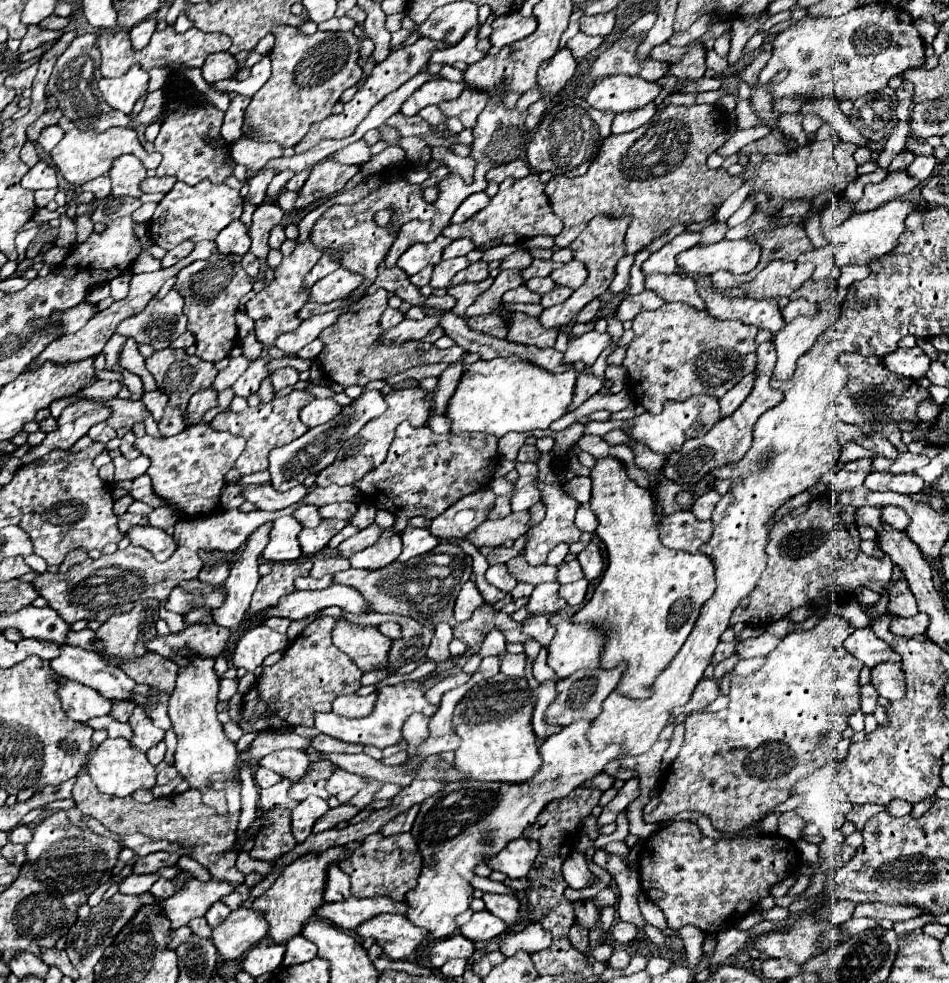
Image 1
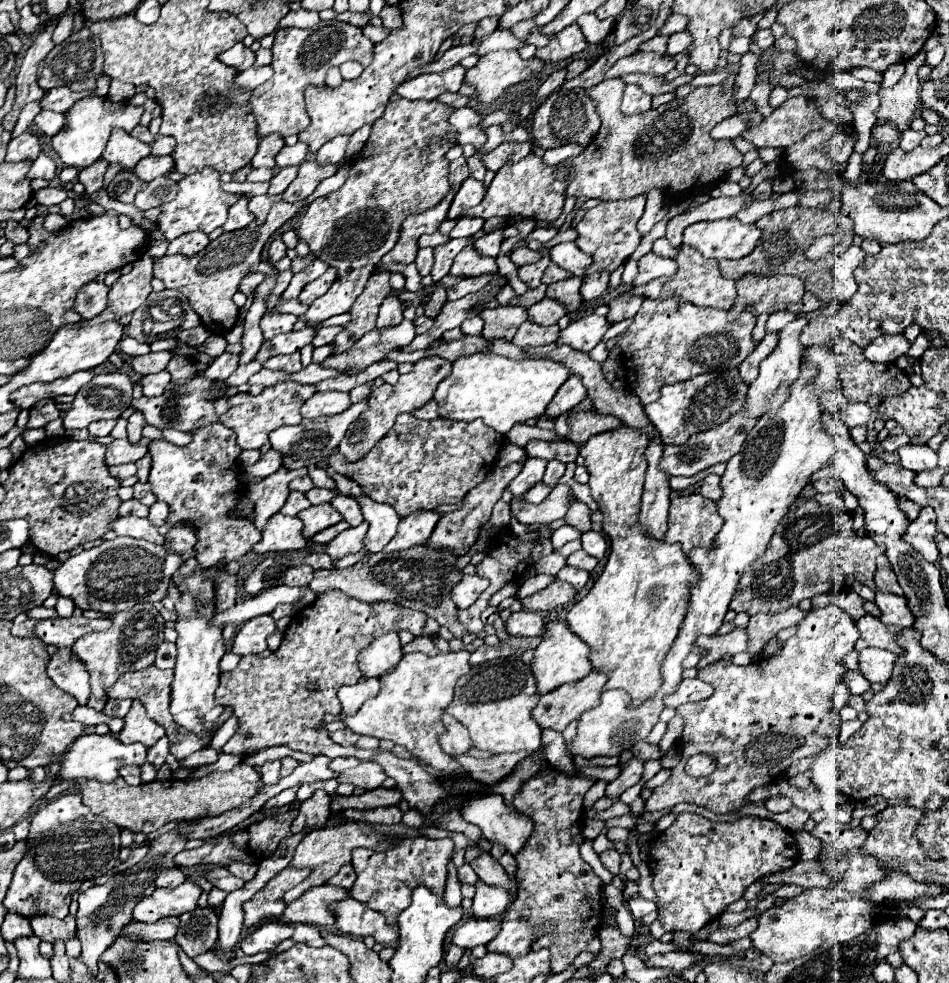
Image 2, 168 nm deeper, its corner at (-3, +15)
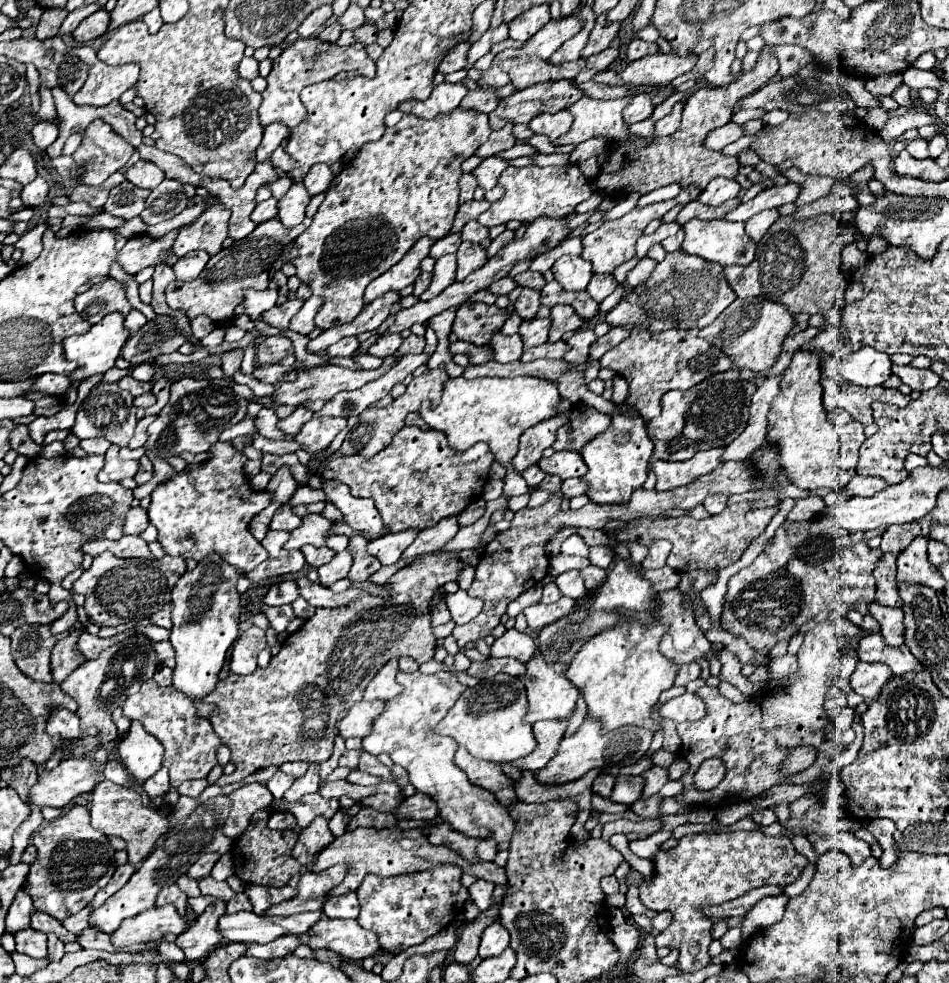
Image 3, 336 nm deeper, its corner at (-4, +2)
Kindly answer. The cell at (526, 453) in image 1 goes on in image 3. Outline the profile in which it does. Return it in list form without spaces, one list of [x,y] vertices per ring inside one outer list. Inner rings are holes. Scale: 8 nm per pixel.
[[[557,451],[553,457],[549,459],[541,459],[539,467],[549,473],[549,475],[557,475],[561,479],[569,479],[569,477],[583,477],[587,473],[587,465],[583,461],[583,457],[577,451]]]

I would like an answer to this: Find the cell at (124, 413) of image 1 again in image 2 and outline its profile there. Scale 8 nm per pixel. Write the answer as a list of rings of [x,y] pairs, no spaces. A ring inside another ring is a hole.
[[[194,376],[184,384],[170,384],[162,396],[156,398],[138,398],[132,400],[132,406],[136,410],[140,410],[146,418],[146,422],[150,426],[156,426],[158,430],[166,430],[166,428],[174,428],[174,430],[182,430],[182,432],[194,432],[202,426],[214,424],[216,420],[220,420],[220,416],[224,412],[228,412],[230,408],[230,398],[238,394],[238,390],[234,386],[228,386],[226,382],[216,382],[216,380],[208,380],[204,376]]]

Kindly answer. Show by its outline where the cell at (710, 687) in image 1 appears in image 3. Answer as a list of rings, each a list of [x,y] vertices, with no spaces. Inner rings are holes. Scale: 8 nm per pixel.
[[[683,693],[665,705],[661,705],[661,717],[667,717],[675,723],[683,721],[697,721],[705,717],[705,703],[695,693]]]

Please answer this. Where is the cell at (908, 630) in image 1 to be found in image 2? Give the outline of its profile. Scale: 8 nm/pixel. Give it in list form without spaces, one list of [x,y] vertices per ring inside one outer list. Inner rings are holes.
[[[876,592],[876,606],[880,608],[882,616],[880,620],[888,626],[900,626],[900,628],[910,628],[914,624],[912,614],[908,612],[908,606],[904,604],[902,596],[888,594],[888,592]]]

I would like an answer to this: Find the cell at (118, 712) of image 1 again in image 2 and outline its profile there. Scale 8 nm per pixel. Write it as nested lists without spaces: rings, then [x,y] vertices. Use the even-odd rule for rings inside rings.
[[[110,700],[106,704],[106,708],[104,708],[104,714],[116,716],[116,718],[124,718],[128,714],[128,710],[130,710],[130,704],[132,704],[130,700]]]

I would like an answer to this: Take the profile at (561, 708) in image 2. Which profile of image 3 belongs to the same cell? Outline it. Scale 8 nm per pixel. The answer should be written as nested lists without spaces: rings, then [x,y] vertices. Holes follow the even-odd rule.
[[[569,717],[565,721],[537,721],[533,725],[533,735],[539,743],[537,749],[519,761],[513,761],[513,765],[517,769],[531,769],[531,771],[543,769],[547,761],[553,757],[553,753],[557,751],[567,725],[569,725]]]

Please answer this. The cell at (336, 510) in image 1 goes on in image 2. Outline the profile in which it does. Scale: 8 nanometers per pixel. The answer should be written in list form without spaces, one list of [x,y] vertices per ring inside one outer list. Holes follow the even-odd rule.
[[[312,488],[306,492],[306,498],[310,500],[310,504],[324,504],[324,502],[330,502],[334,498],[334,492],[324,490],[324,488]]]

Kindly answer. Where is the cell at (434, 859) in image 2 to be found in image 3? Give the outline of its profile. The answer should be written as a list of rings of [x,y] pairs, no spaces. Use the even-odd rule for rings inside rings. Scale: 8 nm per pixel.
[[[437,865],[421,873],[407,873],[405,877],[377,877],[365,875],[357,889],[361,913],[357,917],[363,929],[375,931],[381,949],[397,955],[411,945],[423,943],[427,937],[445,929],[455,921],[467,901],[467,889],[461,885],[461,869],[457,865]]]

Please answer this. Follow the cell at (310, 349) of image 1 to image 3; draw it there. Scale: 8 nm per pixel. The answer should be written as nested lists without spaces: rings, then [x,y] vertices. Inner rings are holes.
[[[345,337],[345,339],[337,341],[337,343],[333,343],[331,347],[327,347],[325,353],[327,353],[329,357],[337,357],[337,355],[351,357],[357,349],[359,349],[359,341],[357,341],[357,337]]]

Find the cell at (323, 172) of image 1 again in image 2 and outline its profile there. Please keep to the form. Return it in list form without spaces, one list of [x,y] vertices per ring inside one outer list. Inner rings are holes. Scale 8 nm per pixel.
[[[312,158],[310,160],[304,160],[300,166],[298,166],[298,176],[292,180],[292,184],[284,190],[282,194],[282,200],[284,202],[300,202],[304,200],[306,196],[310,196],[314,192],[314,188],[328,176],[336,174],[336,166],[330,164],[330,166],[320,166],[316,164]]]

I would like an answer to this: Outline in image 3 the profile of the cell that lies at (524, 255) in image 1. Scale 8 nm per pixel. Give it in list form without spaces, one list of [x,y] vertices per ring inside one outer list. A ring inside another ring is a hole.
[[[523,271],[523,273],[519,273],[519,275],[515,275],[513,277],[513,281],[519,285],[519,287],[531,287],[531,289],[543,289],[543,285],[545,285],[545,279],[543,279],[543,275],[541,273],[537,273],[537,271]]]

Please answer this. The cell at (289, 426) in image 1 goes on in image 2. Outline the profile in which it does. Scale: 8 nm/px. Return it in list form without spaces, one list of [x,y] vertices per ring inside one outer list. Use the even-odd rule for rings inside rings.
[[[280,382],[270,388],[264,388],[262,394],[252,396],[248,392],[240,392],[232,398],[232,408],[220,418],[220,422],[236,432],[236,442],[244,450],[260,450],[262,444],[268,442],[268,432],[284,426],[284,424],[300,424],[300,408],[314,394],[314,386],[302,386],[298,382]]]

